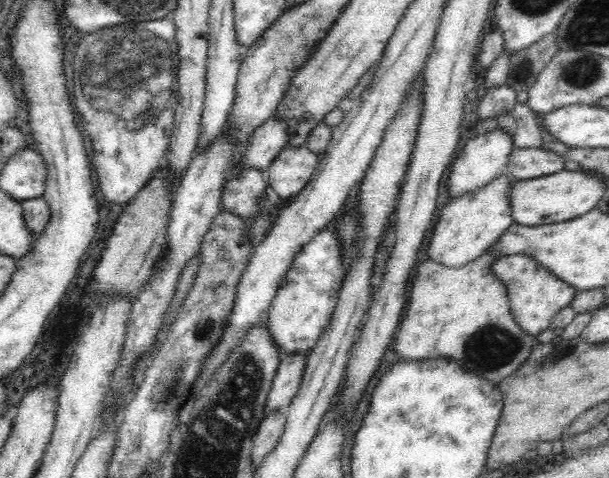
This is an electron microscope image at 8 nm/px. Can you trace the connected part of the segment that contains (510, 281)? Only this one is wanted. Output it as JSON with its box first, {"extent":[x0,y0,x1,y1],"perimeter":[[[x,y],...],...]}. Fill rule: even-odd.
{"extent":[491,254,578,336],"perimeter":[[[524,254],[497,258],[491,267],[492,273],[506,286],[506,293],[510,304],[510,311],[516,325],[526,334],[538,336],[549,328],[552,318],[571,305],[578,290],[570,287],[566,282],[555,278],[551,272],[544,270],[538,262]]]}

